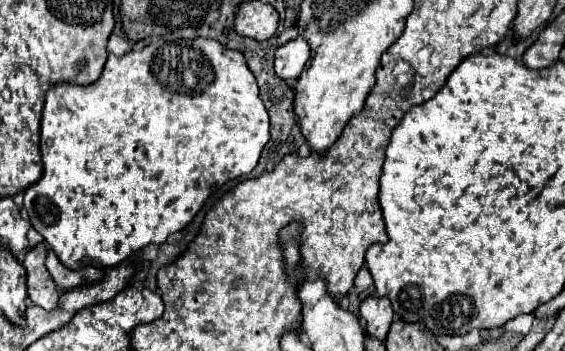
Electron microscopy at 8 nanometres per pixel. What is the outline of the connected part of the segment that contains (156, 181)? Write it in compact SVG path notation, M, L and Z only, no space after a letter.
M183 39L183 41L155 41L141 51L129 51L123 57L109 53L105 69L93 85L55 85L45 97L45 109L41 119L41 155L43 155L43 177L29 187L25 195L25 211L31 225L43 235L53 253L69 269L83 267L115 267L129 259L135 251L147 247L149 243L165 243L169 235L185 229L195 213L203 207L205 199L211 195L213 187L219 187L231 179L247 175L255 169L259 155L269 141L269 115L259 97L259 85L255 75L249 71L245 57L237 49L227 49L215 39Z

